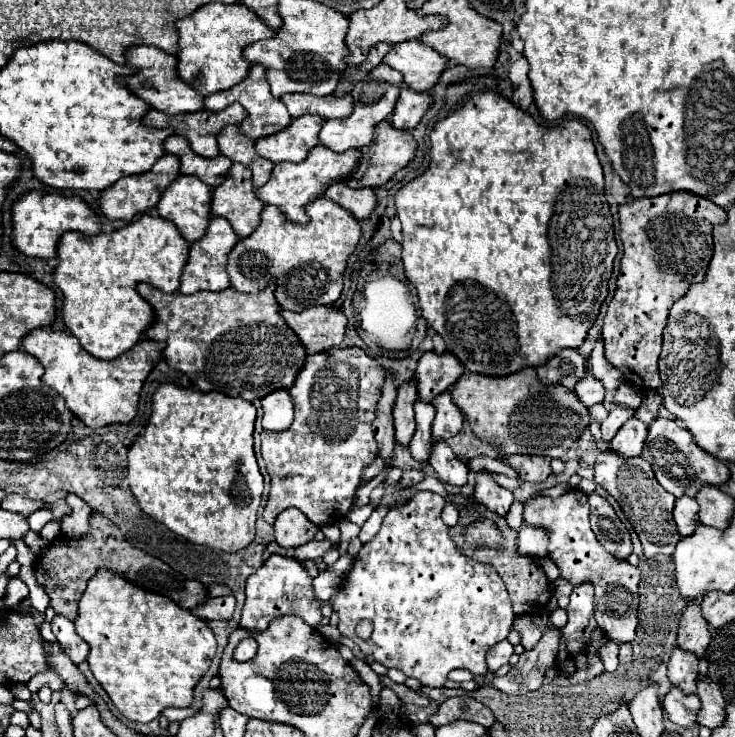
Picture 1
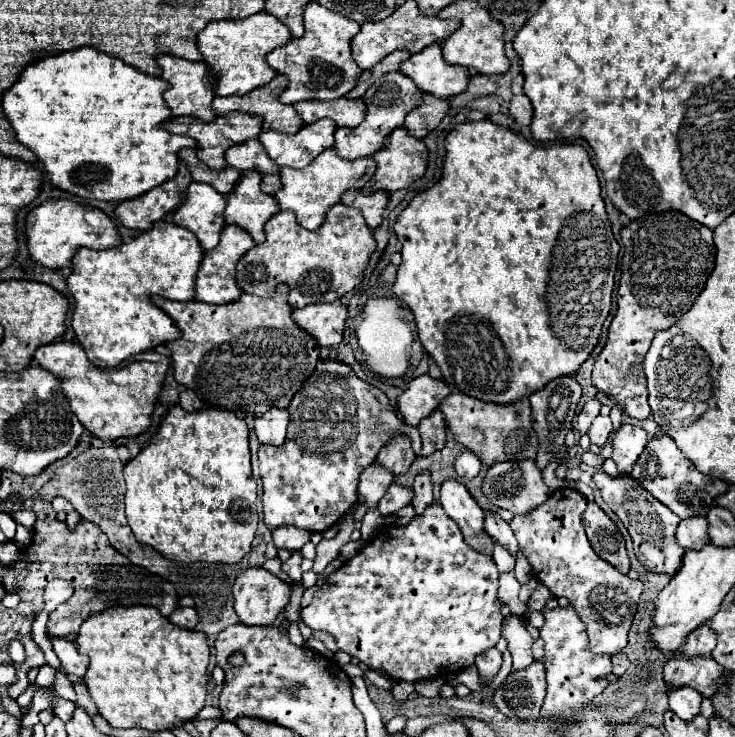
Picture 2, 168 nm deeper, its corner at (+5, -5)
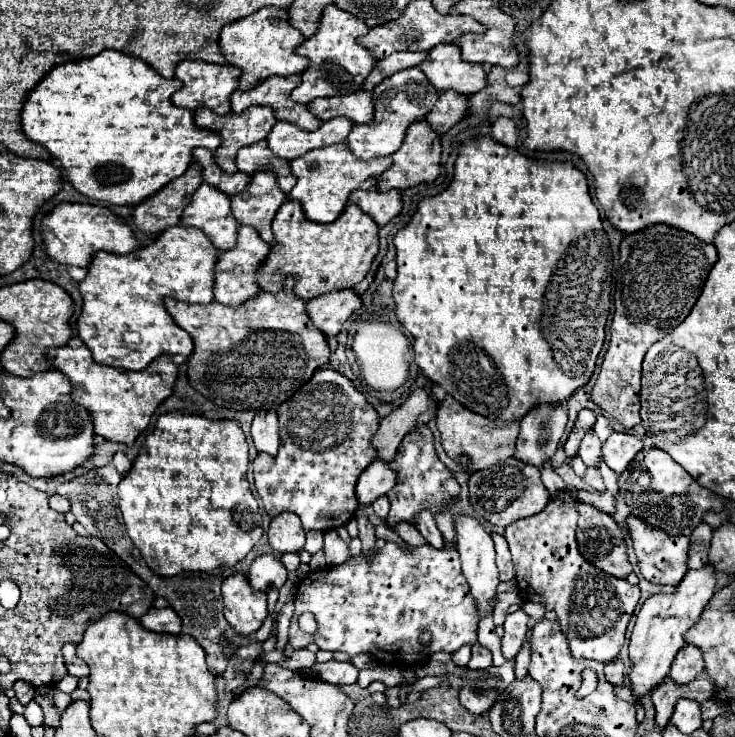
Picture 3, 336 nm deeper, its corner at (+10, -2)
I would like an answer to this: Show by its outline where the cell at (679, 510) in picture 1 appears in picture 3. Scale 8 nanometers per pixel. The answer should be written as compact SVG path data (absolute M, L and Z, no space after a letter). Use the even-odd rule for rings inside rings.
M702 522L690 534L690 550L688 550L688 568L702 568L708 562L708 548L710 548L712 528Z

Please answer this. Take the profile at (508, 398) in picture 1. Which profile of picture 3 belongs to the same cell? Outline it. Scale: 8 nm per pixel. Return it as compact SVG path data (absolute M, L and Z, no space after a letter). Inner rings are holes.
M448 394L438 406L436 424L438 424L438 430L442 434L442 446L444 446L446 454L452 460L456 460L458 454L468 454L472 458L470 470L486 470L488 466L496 464L498 460L514 456L514 444L516 444L516 438L518 438L520 420L498 424L496 420L484 418L482 414L476 414L476 412L468 410L466 406L460 406L460 402L456 402Z

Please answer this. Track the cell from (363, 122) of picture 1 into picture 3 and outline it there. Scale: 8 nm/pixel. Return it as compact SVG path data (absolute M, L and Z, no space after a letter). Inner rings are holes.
M418 68L400 70L400 72L392 74L390 78L384 78L384 82L380 82L372 90L372 102L374 102L374 110L376 110L374 118L366 124L352 126L352 130L346 138L348 148L352 148L352 154L362 160L376 158L376 156L390 156L392 152L396 152L402 146L408 124L422 120L426 116L426 112L432 110L438 94L440 92L432 84L428 84L426 76ZM406 84L408 84L408 94L406 94ZM424 98L426 98L426 106L424 106Z

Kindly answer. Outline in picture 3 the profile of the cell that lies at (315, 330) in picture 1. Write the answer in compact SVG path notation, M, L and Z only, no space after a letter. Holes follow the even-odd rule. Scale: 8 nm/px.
M338 290L306 302L306 312L314 326L328 338L336 336L342 324L362 306L360 296L354 290Z

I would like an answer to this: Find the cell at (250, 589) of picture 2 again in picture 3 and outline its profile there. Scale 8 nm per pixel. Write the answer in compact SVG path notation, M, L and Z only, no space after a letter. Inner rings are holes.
M236 572L222 582L222 598L224 616L236 632L250 634L262 626L268 614L266 592L252 590L252 584L242 572Z

